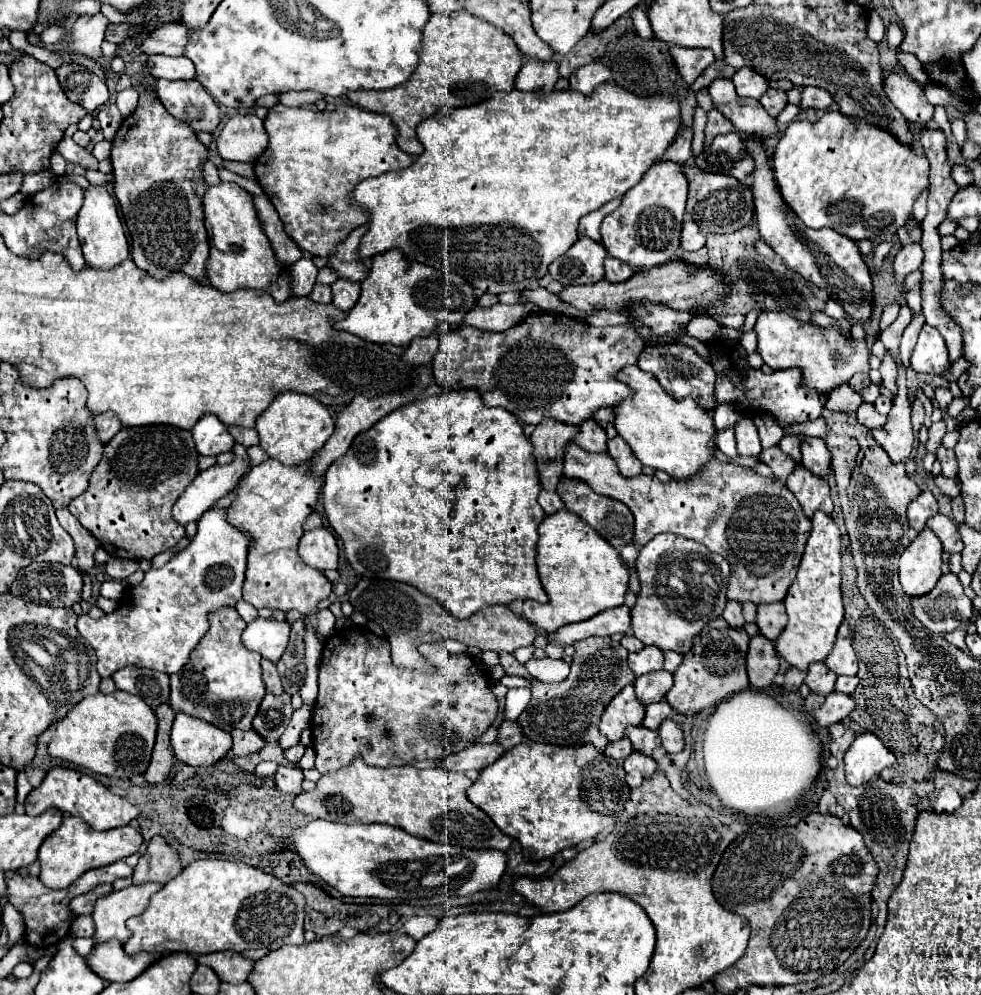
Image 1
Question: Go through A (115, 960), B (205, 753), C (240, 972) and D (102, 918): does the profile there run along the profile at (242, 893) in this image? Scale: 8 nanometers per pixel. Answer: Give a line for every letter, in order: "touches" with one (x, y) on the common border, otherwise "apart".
A: touches (139, 951)
B: apart
C: touches (219, 951)
D: touches (140, 914)

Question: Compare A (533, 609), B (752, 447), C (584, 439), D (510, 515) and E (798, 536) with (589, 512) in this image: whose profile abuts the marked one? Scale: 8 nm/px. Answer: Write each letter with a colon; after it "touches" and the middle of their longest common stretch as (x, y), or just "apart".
A: touches (592, 527)
B: apart
C: apart
D: apart
E: touches (609, 498)

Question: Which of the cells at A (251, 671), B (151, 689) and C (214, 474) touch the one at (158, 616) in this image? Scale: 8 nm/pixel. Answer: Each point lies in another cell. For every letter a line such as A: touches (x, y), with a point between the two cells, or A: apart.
A: touches (201, 639)
B: touches (141, 666)
C: touches (203, 514)

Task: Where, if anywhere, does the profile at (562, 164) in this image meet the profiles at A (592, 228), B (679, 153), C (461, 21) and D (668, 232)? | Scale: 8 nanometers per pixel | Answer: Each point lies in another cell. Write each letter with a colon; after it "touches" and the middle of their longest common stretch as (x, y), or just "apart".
A: touches (578, 226)
B: touches (671, 143)
C: touches (450, 107)
D: touches (640, 178)

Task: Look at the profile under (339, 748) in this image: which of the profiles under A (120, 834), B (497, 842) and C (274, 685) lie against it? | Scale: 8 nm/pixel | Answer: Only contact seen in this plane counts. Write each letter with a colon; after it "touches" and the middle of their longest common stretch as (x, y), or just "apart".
A: apart
B: touches (366, 763)
C: apart

